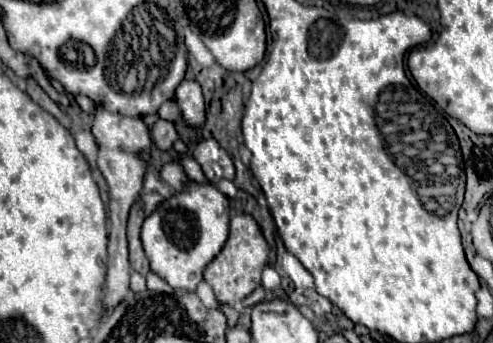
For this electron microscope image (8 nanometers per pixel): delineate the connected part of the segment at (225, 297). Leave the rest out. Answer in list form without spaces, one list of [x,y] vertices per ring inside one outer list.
[[[235,215],[229,225],[229,237],[225,241],[225,247],[203,271],[203,281],[211,285],[215,297],[221,303],[235,305],[243,301],[261,283],[261,271],[267,263],[267,255],[269,255],[269,247],[255,219],[251,215]]]

